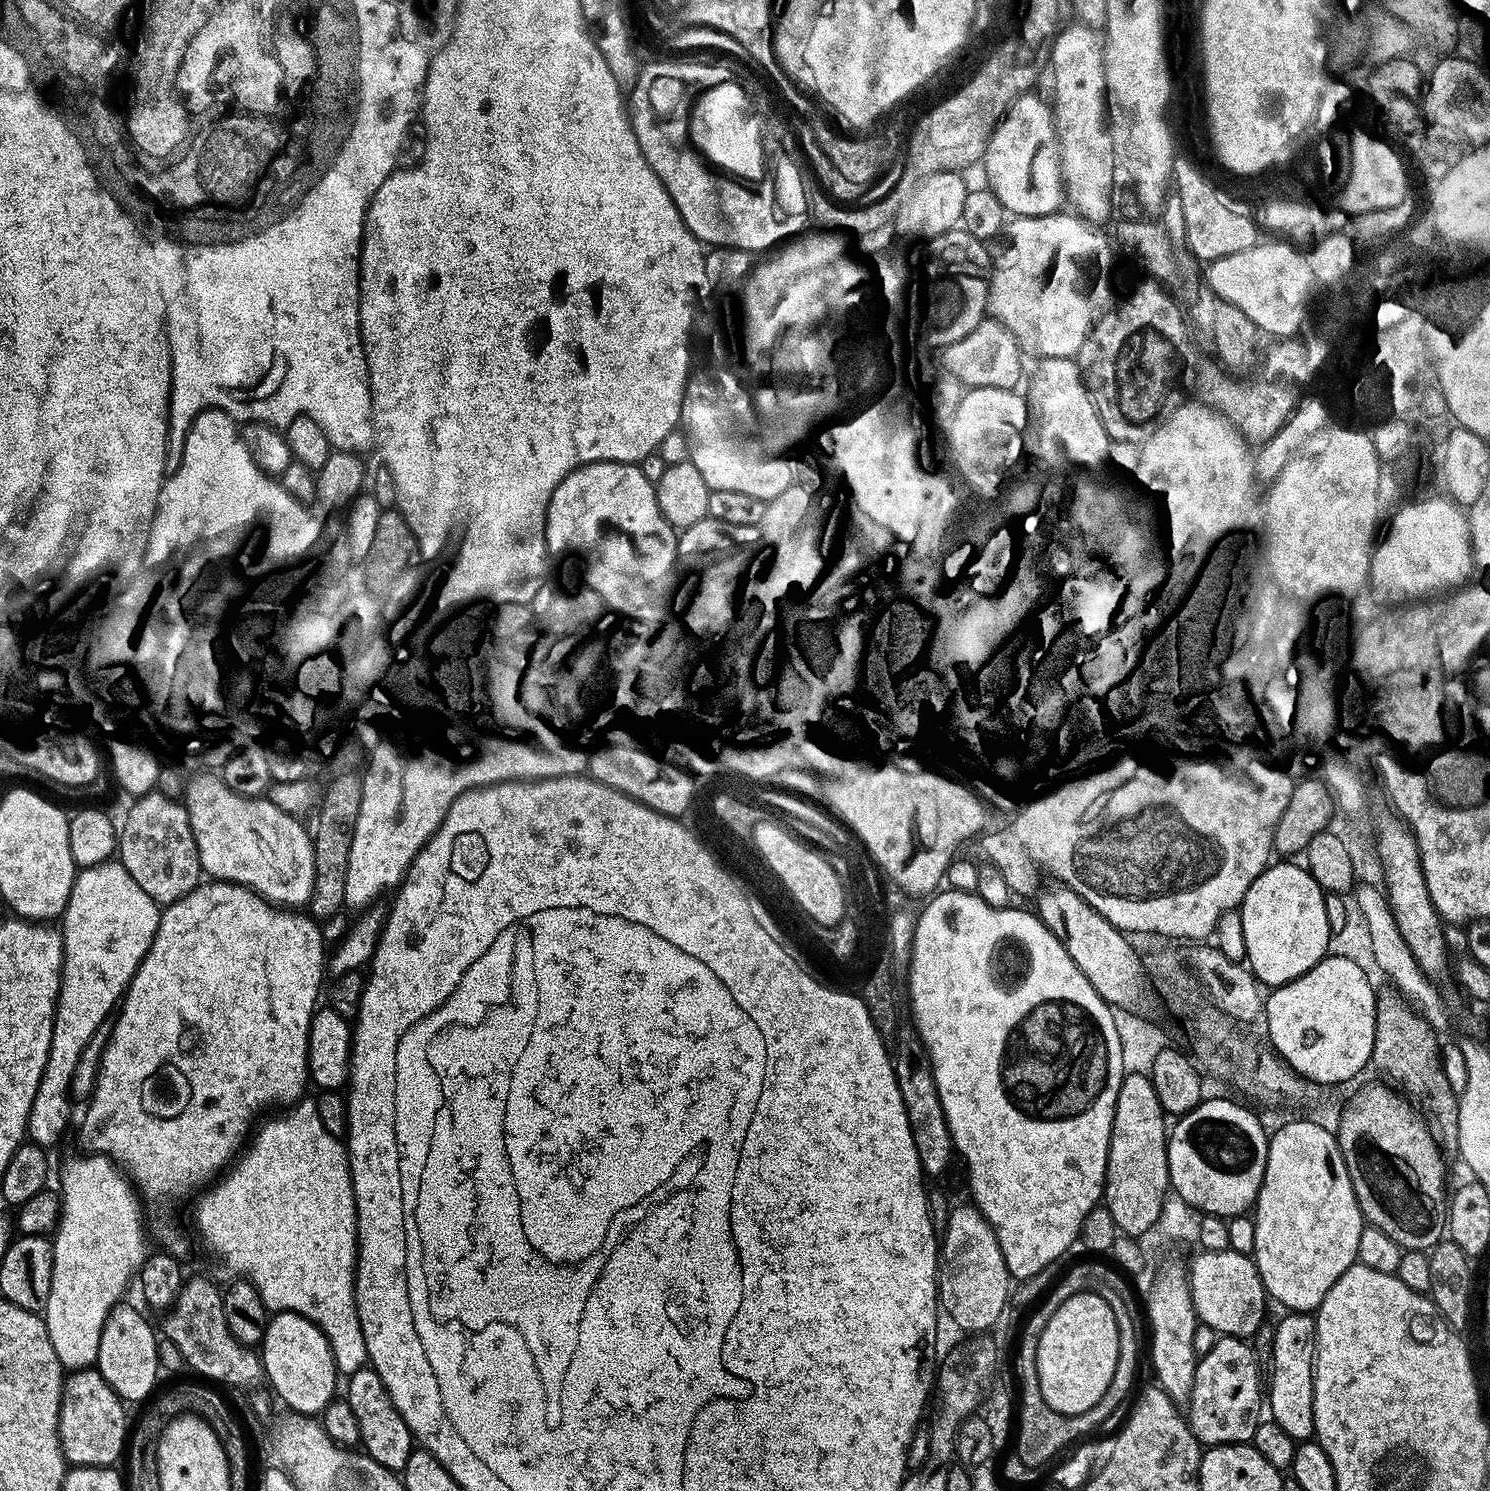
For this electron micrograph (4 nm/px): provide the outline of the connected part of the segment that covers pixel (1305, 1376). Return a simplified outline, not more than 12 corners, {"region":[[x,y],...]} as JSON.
{"region":[[1289,1311],[1272,1336],[1270,1418],[1313,1439],[1316,1321]]}

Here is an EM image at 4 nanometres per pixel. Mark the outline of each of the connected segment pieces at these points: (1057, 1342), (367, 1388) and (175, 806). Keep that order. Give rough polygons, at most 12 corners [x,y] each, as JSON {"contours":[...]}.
{"contours":[[[1076,1292],[1038,1338],[1042,1398],[1082,1414],[1118,1366],[1115,1307]],[[365,1366],[347,1377],[363,1451],[403,1473],[412,1431],[382,1378]],[[137,796],[118,861],[156,904],[202,880],[184,805]]]}

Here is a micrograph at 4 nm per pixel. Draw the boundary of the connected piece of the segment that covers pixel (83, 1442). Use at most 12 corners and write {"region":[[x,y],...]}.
{"region":[[95,1367],[65,1379],[65,1461],[106,1468],[126,1452],[124,1400]]}

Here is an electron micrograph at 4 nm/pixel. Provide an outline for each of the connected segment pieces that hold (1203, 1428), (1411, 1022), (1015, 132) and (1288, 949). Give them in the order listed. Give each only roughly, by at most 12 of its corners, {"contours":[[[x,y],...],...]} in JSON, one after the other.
{"contours":[[[1220,1336],[1196,1361],[1188,1427],[1246,1444],[1262,1419],[1256,1356]],[[1385,986],[1373,1069],[1408,1097],[1445,1157],[1457,1155],[1458,1094],[1438,1032]],[[1026,94],[982,161],[1005,213],[1066,200],[1054,108]],[[1269,863],[1239,911],[1246,964],[1279,986],[1329,955],[1326,892]]]}

